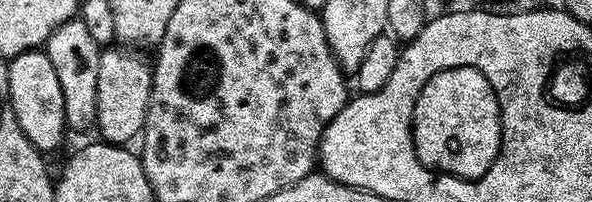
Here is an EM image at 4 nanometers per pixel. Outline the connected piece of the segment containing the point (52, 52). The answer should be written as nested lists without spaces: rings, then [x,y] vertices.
[[[79,19],[65,21],[47,38],[43,51],[55,67],[59,78],[59,87],[63,91],[63,111],[65,123],[70,130],[81,133],[84,129],[92,130],[97,124],[97,92],[99,91],[99,59],[103,49],[97,45],[87,27]]]

